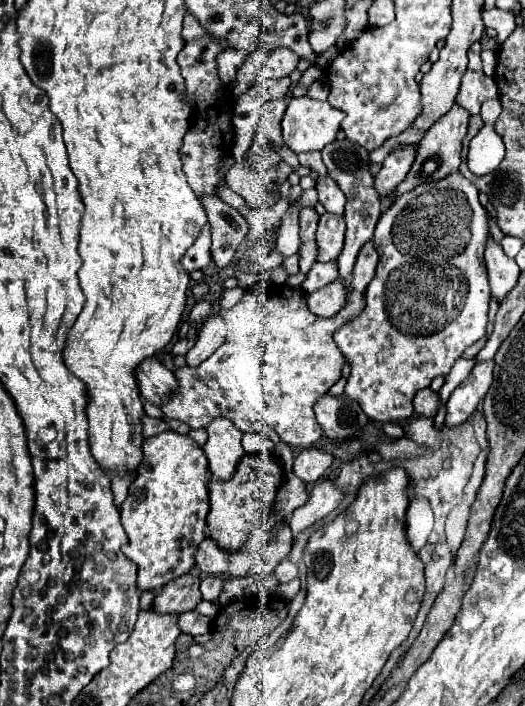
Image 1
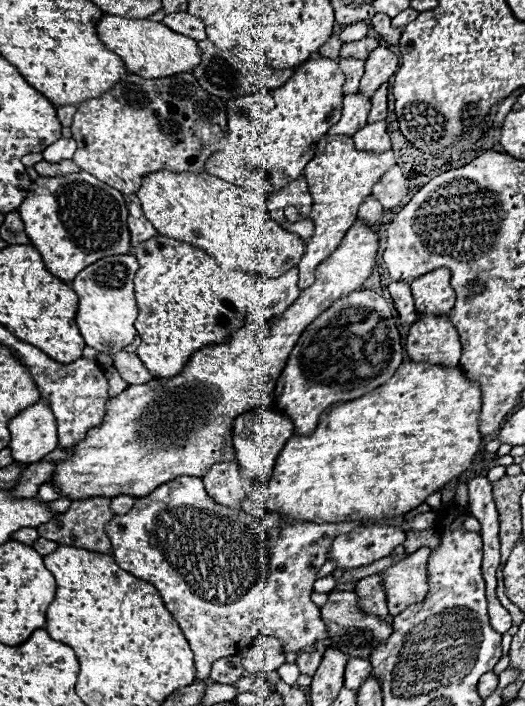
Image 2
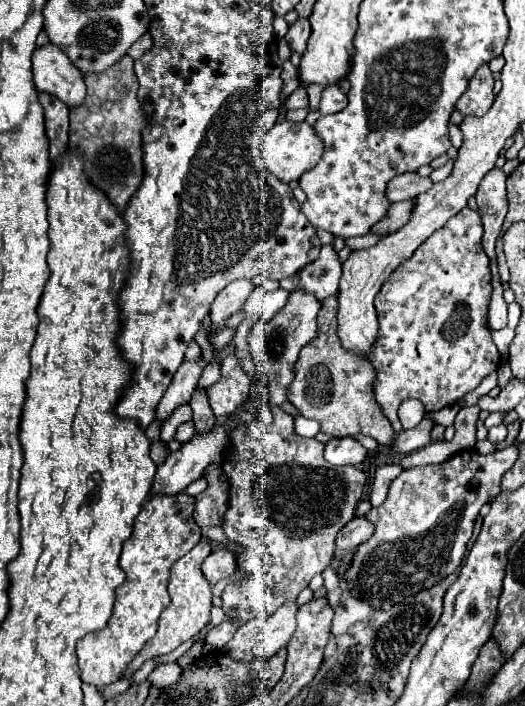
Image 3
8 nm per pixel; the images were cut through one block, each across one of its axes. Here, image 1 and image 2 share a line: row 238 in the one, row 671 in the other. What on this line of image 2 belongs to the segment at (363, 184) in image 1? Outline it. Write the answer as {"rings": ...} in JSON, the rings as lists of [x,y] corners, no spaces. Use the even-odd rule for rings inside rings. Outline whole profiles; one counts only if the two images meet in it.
{"rings":[[[348,658],[346,676],[344,676],[344,686],[358,690],[360,684],[368,678],[370,672],[372,672],[372,666],[370,666],[368,660],[362,660],[362,658]]]}

